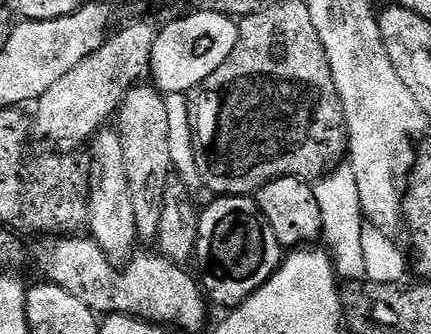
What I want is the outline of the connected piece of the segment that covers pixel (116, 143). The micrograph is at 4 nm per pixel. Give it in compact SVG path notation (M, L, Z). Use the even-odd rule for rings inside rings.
M104 129L91 140L92 159L96 162L96 184L88 191L88 222L91 238L114 261L127 261L137 250L136 214L134 201L130 201L130 181L126 175L126 153L119 130Z

